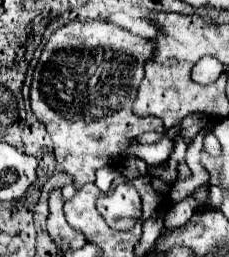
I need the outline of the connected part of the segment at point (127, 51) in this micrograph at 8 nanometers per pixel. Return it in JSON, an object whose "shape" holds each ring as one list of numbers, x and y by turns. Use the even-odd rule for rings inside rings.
{"shape":[[71,21,59,29,55,29,41,53,41,65,35,67,31,81,31,109,37,119,47,127,55,159,61,171,75,177,75,187,83,187,85,183,95,181,95,171,99,167,119,165,119,153,127,149,145,131,163,133,163,123,157,117,137,117,131,111,135,101,137,87,143,79,143,63,151,57,153,45,151,41,133,35,113,23,107,21]]}

